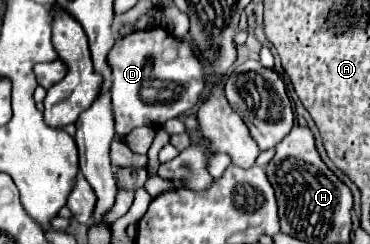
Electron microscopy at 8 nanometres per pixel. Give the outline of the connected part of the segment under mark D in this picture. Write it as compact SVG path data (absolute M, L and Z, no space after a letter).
M152 26L148 30L138 30L120 38L112 52L108 54L108 62L112 64L112 104L114 104L114 120L116 120L116 134L126 138L138 126L160 126L170 118L182 116L194 110L206 92L206 68L196 54L194 46L188 40L176 40L164 28Z

